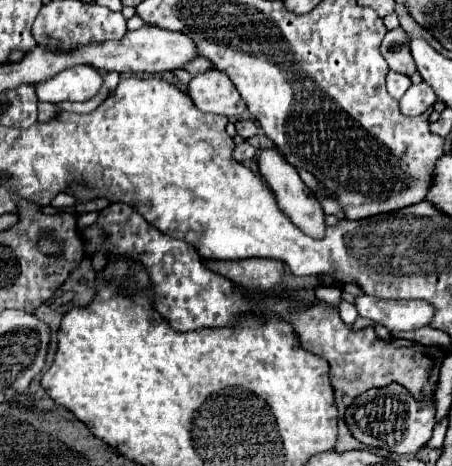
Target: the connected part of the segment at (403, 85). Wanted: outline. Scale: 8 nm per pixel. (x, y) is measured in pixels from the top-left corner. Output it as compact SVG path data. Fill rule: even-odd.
M389 70L389 74L387 74L387 90L389 90L389 94L391 94L393 98L399 100L399 98L407 92L409 86L411 86L409 76L405 76L405 74L397 74L397 72Z

